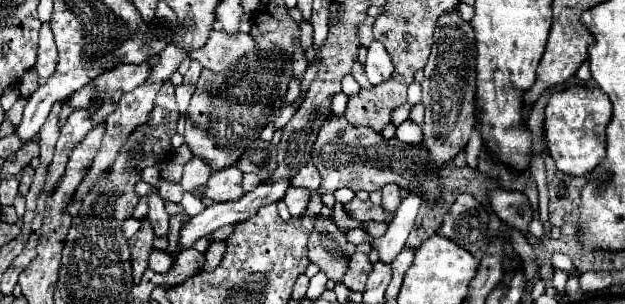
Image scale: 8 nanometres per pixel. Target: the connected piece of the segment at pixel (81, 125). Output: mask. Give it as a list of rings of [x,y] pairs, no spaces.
[[[102,108],[94,114],[90,114],[90,110],[76,110],[74,114],[70,114],[66,124],[60,130],[60,138],[56,144],[54,160],[50,162],[50,170],[64,170],[70,150],[88,134],[88,130],[104,122],[104,118],[106,118],[106,112]]]

